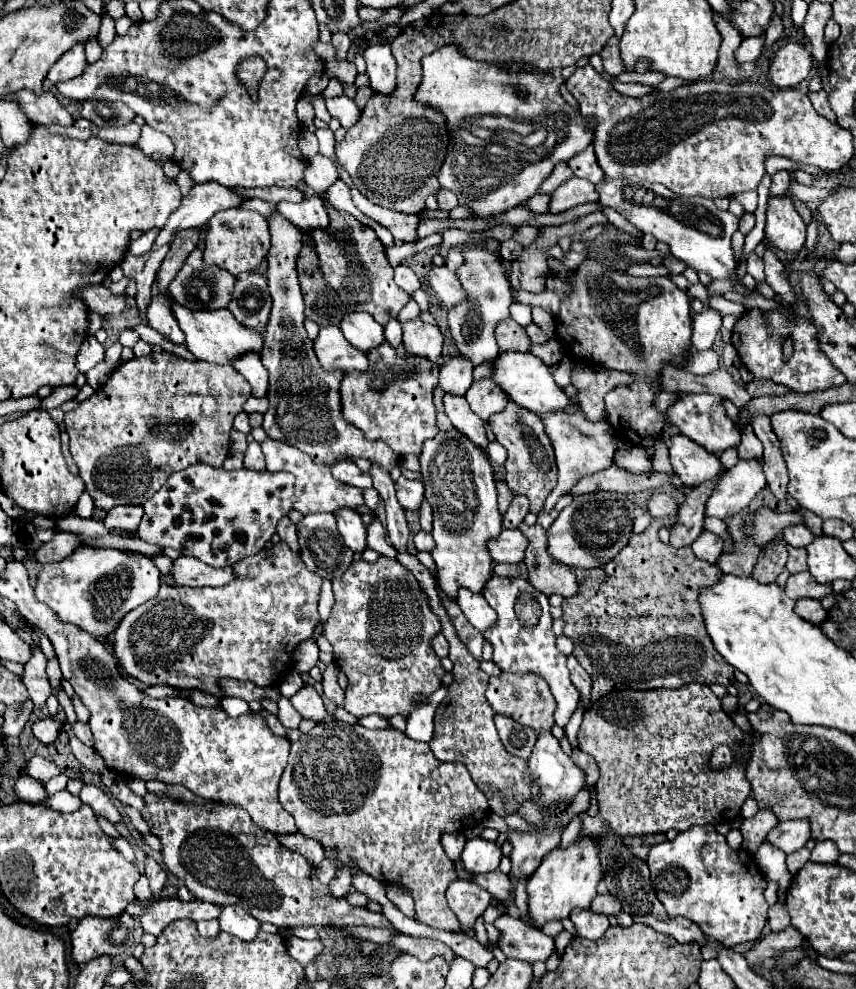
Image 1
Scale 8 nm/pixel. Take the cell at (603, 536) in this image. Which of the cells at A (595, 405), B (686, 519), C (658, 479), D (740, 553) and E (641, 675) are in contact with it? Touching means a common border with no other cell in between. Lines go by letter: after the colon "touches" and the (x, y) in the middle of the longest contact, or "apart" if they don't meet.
A: apart
B: apart
C: touches (600, 491)
D: apart
E: touches (609, 560)

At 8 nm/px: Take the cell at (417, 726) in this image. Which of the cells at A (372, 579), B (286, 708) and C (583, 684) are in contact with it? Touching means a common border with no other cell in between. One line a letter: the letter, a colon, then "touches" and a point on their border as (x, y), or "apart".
A: touches (431, 694)
B: apart
C: apart

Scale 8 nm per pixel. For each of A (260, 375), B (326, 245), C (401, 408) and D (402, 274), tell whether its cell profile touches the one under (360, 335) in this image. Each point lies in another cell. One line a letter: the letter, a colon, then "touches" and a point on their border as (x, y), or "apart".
A: apart
B: touches (369, 313)
C: touches (375, 347)
D: apart

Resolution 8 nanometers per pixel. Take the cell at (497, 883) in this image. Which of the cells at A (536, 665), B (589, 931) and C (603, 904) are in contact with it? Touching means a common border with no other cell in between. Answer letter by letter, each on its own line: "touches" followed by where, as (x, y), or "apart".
A: apart
B: apart
C: apart

